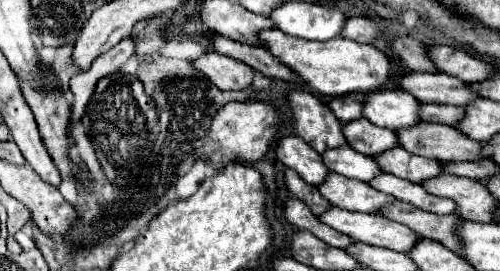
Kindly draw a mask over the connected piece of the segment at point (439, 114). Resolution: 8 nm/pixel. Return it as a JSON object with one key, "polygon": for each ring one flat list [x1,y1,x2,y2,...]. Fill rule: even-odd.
{"polygon":[[421,103,419,105,419,117,429,123,445,123,453,125,463,117,463,107,453,105,437,105,437,103]]}

